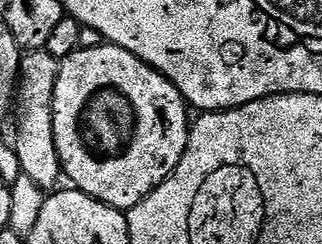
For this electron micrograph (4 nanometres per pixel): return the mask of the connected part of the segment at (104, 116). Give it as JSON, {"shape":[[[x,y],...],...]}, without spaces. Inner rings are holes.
{"shape":[[[99,42],[96,48],[87,47],[80,47],[78,52],[74,52],[72,56],[66,56],[60,63],[56,89],[53,90],[53,134],[56,138],[57,154],[62,164],[62,175],[66,178],[68,176],[75,183],[72,185],[78,191],[84,192],[85,195],[91,196],[94,200],[108,204],[110,208],[130,210],[175,173],[175,168],[181,162],[181,158],[187,149],[187,137],[189,135],[187,112],[189,113],[189,105],[181,93],[167,81],[167,77],[162,76],[156,68],[150,68],[145,61],[134,56],[129,50],[106,42]]]}

